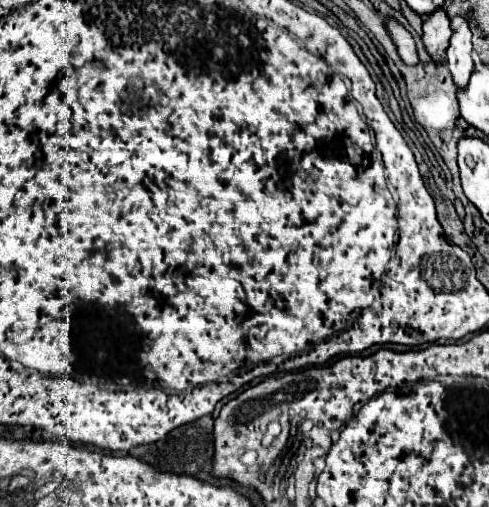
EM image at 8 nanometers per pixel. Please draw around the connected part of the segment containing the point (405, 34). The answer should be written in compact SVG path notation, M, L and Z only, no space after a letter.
M393 19L387 21L387 29L389 29L389 33L391 33L391 37L393 37L395 45L397 45L397 51L399 51L399 55L401 55L401 59L403 59L407 65L419 63L419 57L417 57L417 51L415 51L415 41L413 41L413 37L409 35L409 31L403 29L403 27L401 27L397 21L393 21Z

